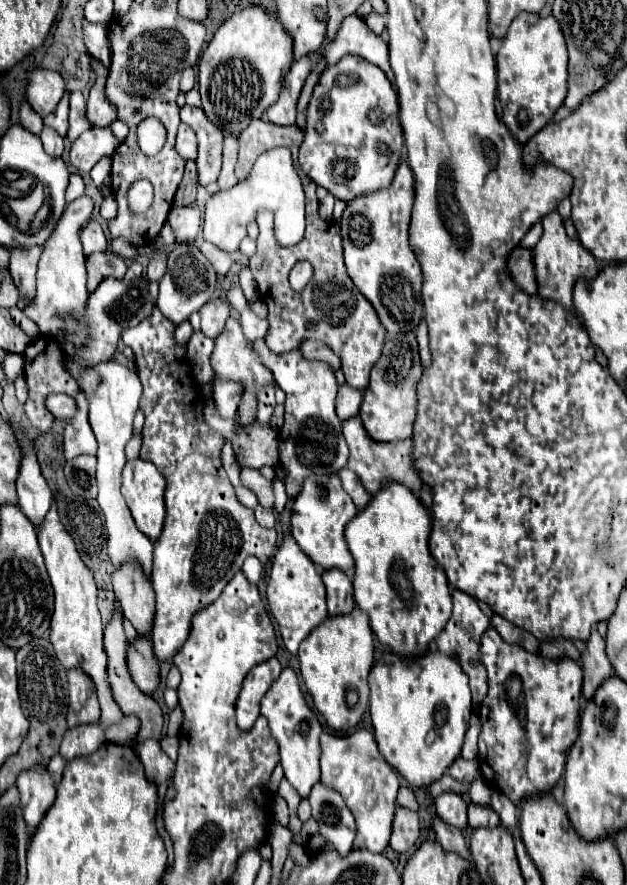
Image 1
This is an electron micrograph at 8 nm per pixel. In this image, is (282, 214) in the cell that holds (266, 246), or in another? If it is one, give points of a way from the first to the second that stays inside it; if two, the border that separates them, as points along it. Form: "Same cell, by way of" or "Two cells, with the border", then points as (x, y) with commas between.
Two cells, with the border (257, 222), (257, 213), (259, 211), (270, 211), (273, 213), (275, 239), (277, 239), (277, 242), (284, 248), (291, 248), (299, 243)

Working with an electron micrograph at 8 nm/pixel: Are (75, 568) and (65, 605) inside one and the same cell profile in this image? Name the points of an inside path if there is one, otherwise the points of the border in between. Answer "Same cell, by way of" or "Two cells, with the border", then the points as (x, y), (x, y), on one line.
Same cell, by way of (70, 595)

